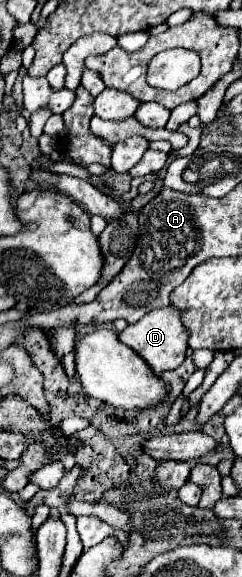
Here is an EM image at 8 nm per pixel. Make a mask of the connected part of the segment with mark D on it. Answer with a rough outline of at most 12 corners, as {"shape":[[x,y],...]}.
{"shape":[[174,305],[146,313],[118,339],[160,375],[186,359]]}

